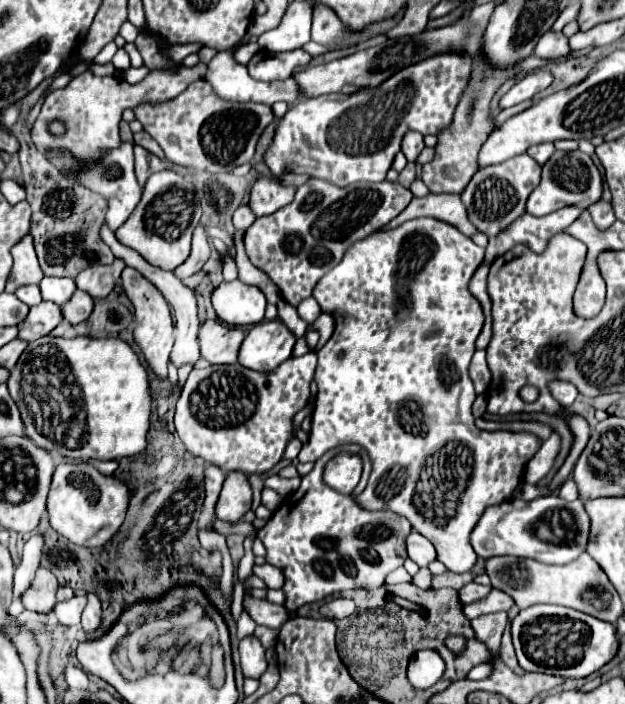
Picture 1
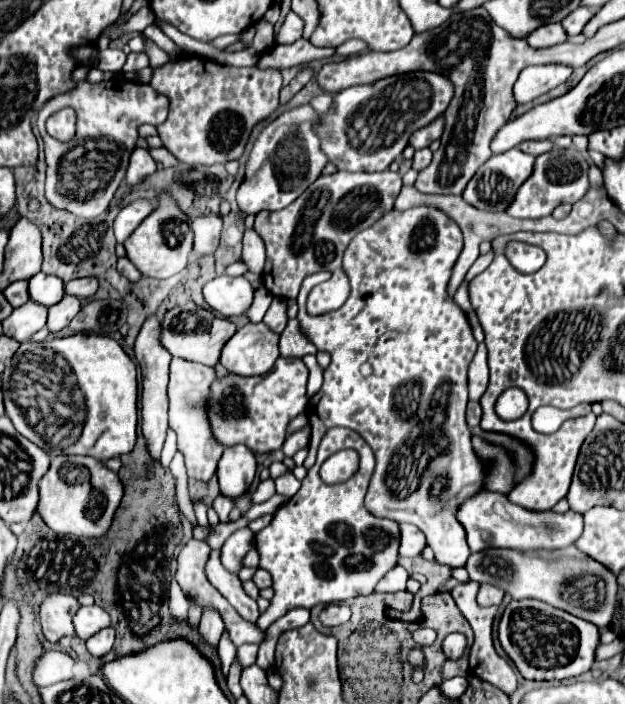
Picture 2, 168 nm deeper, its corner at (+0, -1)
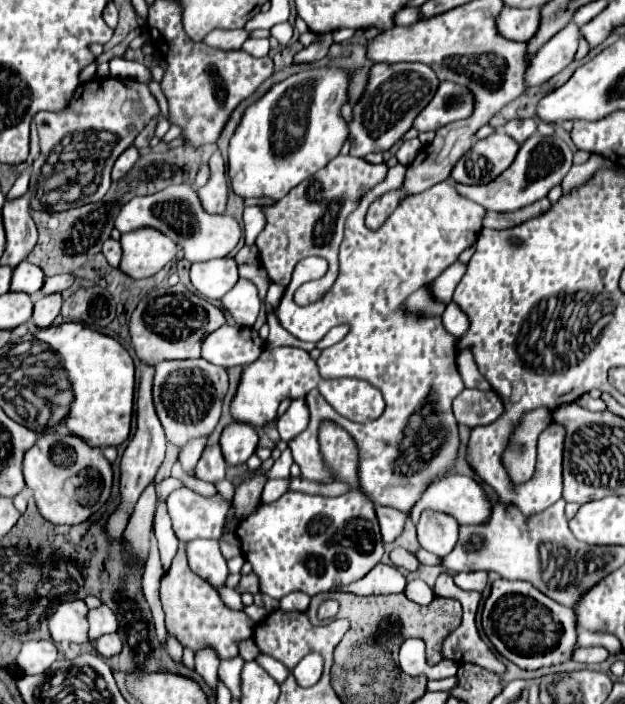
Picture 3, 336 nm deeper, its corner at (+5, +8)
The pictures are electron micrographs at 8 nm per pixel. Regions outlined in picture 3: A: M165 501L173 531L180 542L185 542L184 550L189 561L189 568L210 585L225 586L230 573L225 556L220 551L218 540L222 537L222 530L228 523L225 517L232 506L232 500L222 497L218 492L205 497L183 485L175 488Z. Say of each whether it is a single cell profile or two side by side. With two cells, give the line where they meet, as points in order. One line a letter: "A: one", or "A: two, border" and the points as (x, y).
A: two, border (217, 540), (215, 538), (194, 538), (185, 542)

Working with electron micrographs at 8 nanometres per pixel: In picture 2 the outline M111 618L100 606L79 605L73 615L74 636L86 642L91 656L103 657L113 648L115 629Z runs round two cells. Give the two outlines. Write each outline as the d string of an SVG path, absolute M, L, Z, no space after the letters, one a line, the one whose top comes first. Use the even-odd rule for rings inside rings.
M79 605L77 612L73 615L74 636L83 641L89 640L93 635L97 635L102 628L111 627L111 618L100 606Z
M114 627L102 628L102 631L98 631L97 635L93 635L89 640L85 640L85 642L91 656L103 657L113 648L115 629Z

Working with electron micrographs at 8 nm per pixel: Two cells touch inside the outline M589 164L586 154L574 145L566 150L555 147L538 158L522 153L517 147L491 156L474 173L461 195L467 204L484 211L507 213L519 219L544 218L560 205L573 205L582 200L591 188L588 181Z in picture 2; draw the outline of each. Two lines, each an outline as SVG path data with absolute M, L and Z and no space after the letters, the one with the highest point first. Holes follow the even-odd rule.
M574 145L566 150L558 150L556 147L546 154L535 158L534 171L527 177L526 182L520 185L518 193L507 215L519 219L539 219L550 216L555 208L563 204L577 204L591 188L588 181L590 161L584 152Z
M518 147L503 154L493 155L474 173L474 177L468 182L464 193L461 194L462 198L474 208L489 212L507 213L520 185L526 182L527 177L531 176L534 171L534 164L535 158L530 154L522 153Z

